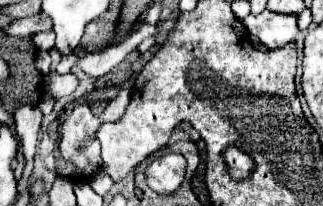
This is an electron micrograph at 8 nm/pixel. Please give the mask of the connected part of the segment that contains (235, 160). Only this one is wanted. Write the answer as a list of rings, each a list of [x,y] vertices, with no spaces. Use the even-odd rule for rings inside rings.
[[[230,146],[230,148],[226,148],[224,156],[226,156],[226,162],[228,162],[228,166],[230,166],[232,170],[250,172],[250,170],[252,170],[252,166],[254,166],[254,160],[252,160],[248,154],[244,154],[242,150],[232,148],[232,146]]]

